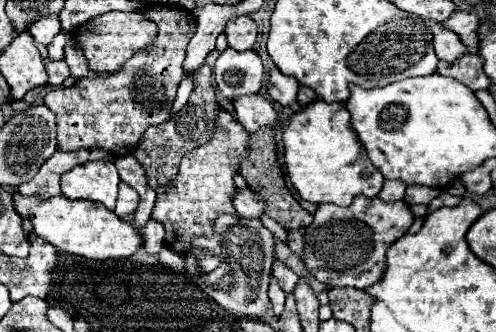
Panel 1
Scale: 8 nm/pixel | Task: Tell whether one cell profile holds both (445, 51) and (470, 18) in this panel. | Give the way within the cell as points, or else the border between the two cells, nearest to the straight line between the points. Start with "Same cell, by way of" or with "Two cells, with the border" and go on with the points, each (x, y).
Two cells, with the border (441, 22), (445, 28), (450, 29), (450, 31), (453, 31), (460, 37), (462, 43), (467, 47), (467, 52)

